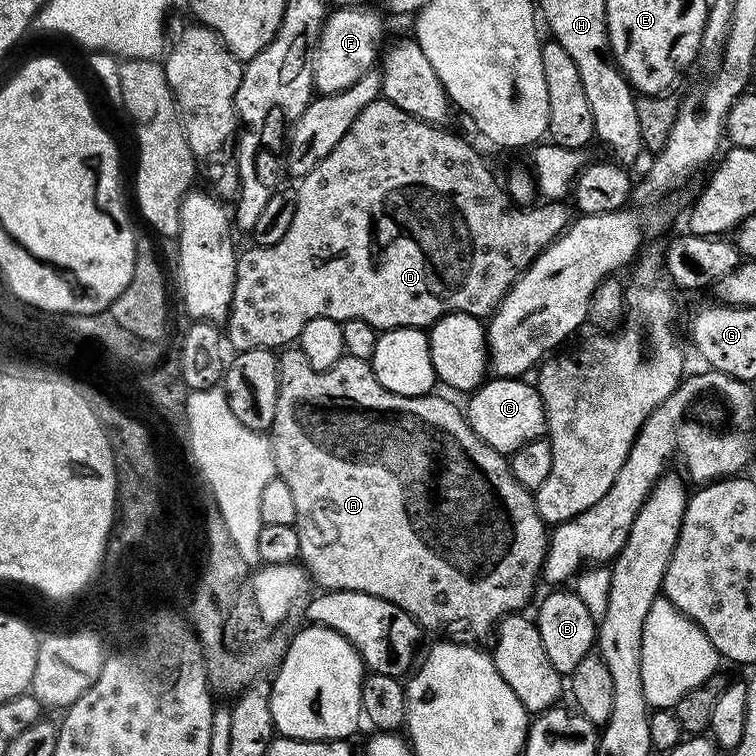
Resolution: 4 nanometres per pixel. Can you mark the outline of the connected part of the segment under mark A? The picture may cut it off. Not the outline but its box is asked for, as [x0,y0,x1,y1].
[270,346,550,645]

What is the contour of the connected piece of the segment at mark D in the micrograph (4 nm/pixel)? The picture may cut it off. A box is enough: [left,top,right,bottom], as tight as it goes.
[226,98,570,353]

